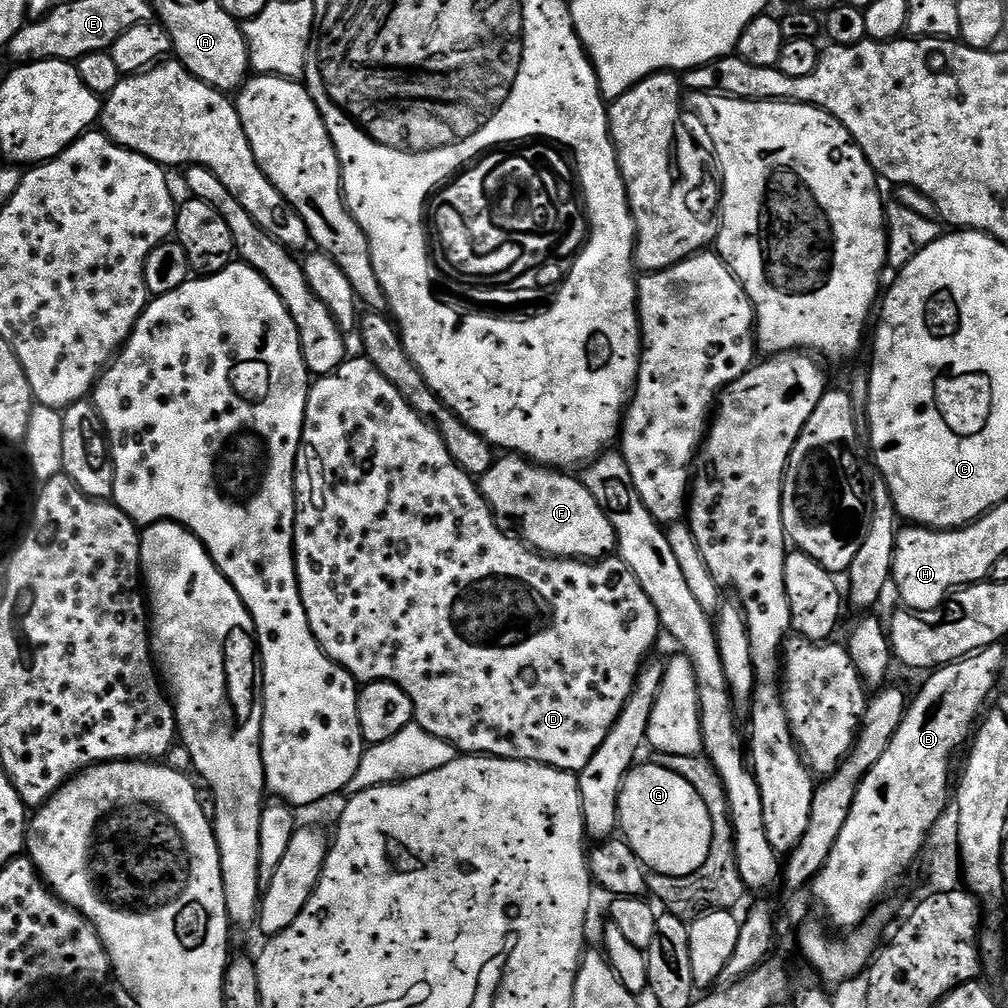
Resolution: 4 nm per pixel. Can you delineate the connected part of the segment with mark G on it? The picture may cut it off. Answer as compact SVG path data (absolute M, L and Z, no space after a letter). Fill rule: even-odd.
M651 762L637 763L624 779L618 798L618 814L620 815L618 828L623 839L628 841L628 845L634 850L636 857L644 863L649 873L689 876L694 874L694 870L698 870L698 866L702 866L702 862L706 862L706 854L710 854L712 837L710 810L706 810L706 802L702 802L695 783L674 774L674 770L666 770Z

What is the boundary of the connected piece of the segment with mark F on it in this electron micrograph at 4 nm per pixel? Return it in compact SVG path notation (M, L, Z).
M525 456L501 457L493 459L490 470L478 480L484 501L501 530L523 540L533 552L562 560L595 562L617 551L608 513L598 506L580 478L564 470L543 468Z

